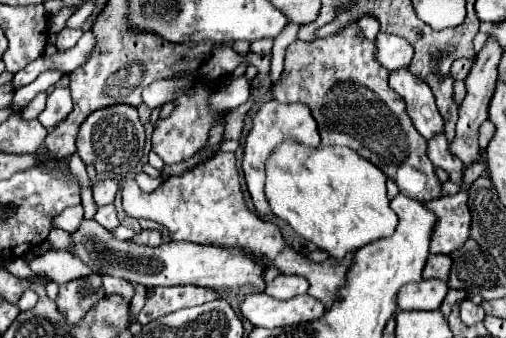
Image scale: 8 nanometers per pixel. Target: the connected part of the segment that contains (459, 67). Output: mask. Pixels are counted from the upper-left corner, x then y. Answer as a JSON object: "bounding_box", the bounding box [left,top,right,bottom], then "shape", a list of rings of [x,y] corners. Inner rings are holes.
{"bounding_box":[451,60,474,80],"shape":[[[456,60],[452,64],[451,75],[456,80],[465,80],[468,76],[470,66],[473,66],[474,60]]]}

